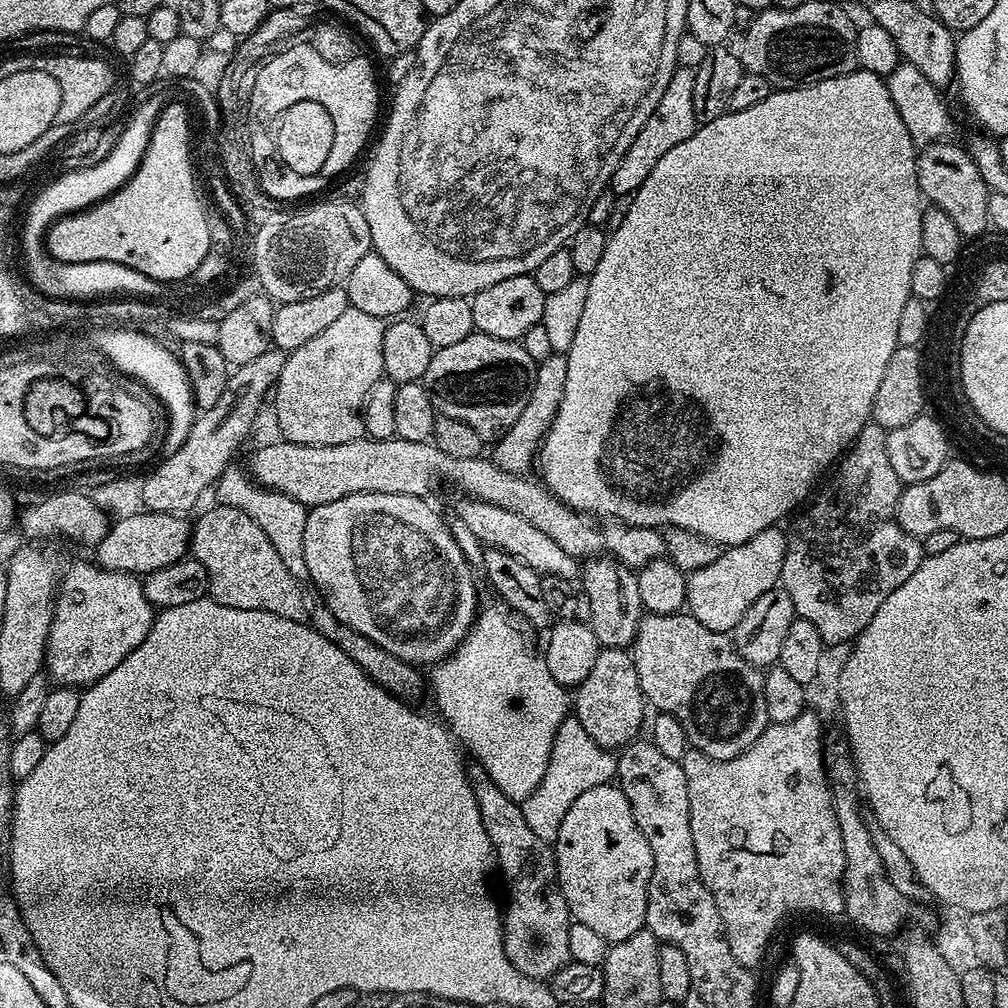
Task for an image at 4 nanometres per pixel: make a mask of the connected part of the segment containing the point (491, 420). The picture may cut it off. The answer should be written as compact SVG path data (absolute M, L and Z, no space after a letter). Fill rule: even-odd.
M475 331L455 346L435 349L422 383L439 415L459 418L485 442L495 442L505 436L510 426L518 422L522 410L526 410L537 363L526 354L523 343Z

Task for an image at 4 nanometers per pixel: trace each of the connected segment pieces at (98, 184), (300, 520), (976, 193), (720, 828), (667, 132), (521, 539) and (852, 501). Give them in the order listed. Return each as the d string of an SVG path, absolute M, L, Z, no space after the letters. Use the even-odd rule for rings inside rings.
M141 100L136 104L136 113L128 120L128 125L124 128L124 133L118 136L111 151L108 161L100 164L91 171L80 172L77 175L67 176L67 179L60 180L53 188L48 188L44 195L36 200L36 208L32 208L32 216L52 216L56 221L63 216L60 208L66 209L68 214L77 210L83 210L92 207L98 201L106 196L111 196L117 192L128 179L136 172L140 165L140 159L144 157L144 151L148 145L148 139L152 133L152 127L156 121L152 116L158 118L159 112L156 110L156 104L161 100Z
M229 466L219 480L214 485L214 493L221 505L234 510L242 510L270 538L270 546L278 550L278 558L282 558L282 566L294 577L301 586L309 583L308 571L306 570L306 518L309 508L302 502L290 498L281 492L275 492L269 488L263 488L262 485L251 479L249 473L243 467Z
M948 138L935 140L932 144L925 144L919 149L916 158L916 177L920 195L931 207L942 209L950 218L950 222L958 226L961 236L980 236L990 228L986 214L990 190L986 182L982 182L982 174L978 174L978 166L974 166L967 147L959 148L950 141Z
M806 710L794 718L794 722L781 724L769 723L767 730L751 744L740 756L729 760L715 760L702 754L697 748L689 747L688 752L680 760L682 770L686 774L686 790L690 798L690 834L694 838L694 854L698 858L698 870L706 890L714 898L714 906L718 906L718 914L722 914L724 933L730 942L730 954L738 958L743 968L756 970L776 927L783 916L791 912L817 912L820 916L836 916L844 912L844 843L842 830L838 830L838 818L832 801L832 785L826 771L826 739L821 717Z
M694 68L676 69L662 98L658 98L658 106L654 106L654 114L650 114L650 118L646 118L646 122L642 126L642 130L638 130L634 142L630 142L630 150L626 150L626 154L622 154L622 162L618 162L618 166L614 170L610 188L615 195L632 195L640 189L642 182L646 182L646 178L650 178L650 170L654 170L655 164L669 150L674 150L674 146L678 146L678 142L686 142L686 138L695 134L698 127L694 118L695 77L696 69Z
M460 498L456 504L456 516L464 523L465 530L472 532L474 539L481 540L481 545L514 554L514 558L526 562L526 566L530 566L541 576L557 576L563 580L575 581L581 575L582 568L577 557L566 554L566 550L562 550L562 546L558 546L554 538L537 530L534 522L526 522L526 518L522 518L522 514L514 510L506 510L490 502Z
M875 422L862 426L856 435L856 443L844 453L838 467L831 473L832 481L825 486L824 492L817 491L795 513L796 521L786 532L788 541L780 584L786 594L790 594L797 617L810 622L825 645L855 641L870 618L878 614L878 606L882 606L882 602L886 602L886 598L890 598L890 594L894 594L894 590L898 590L898 586L918 570L925 558L921 541L902 530L896 521L902 485L898 474L894 474L894 466L890 466L890 454L886 454L887 441L888 432L882 426Z

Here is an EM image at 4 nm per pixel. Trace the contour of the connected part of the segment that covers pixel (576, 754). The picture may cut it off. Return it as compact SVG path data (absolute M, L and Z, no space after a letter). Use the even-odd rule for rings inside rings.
M574 716L566 717L555 735L551 756L540 785L521 803L526 824L538 838L551 844L555 843L562 819L575 799L594 786L613 781L616 772L617 755L598 746Z

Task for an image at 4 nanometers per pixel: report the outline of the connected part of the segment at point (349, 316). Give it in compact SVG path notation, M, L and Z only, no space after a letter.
M350 306L346 310L346 314L341 314L328 329L322 330L322 334L317 334L314 338L310 338L310 342L306 342L302 346L298 346L293 352L287 353L282 366L282 374L277 378L274 389L274 400L276 396L276 424L280 427L281 434L284 435L281 437L287 443L305 444L306 446L334 446L342 442L354 442L365 435L364 418L362 415L364 400L368 396L369 390L374 386L374 382L378 382L384 376L382 342L384 341L385 327L385 321L381 317L374 314L362 314L362 310Z

